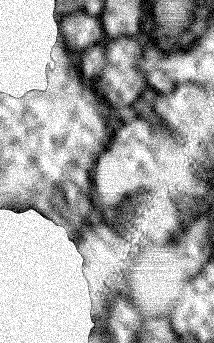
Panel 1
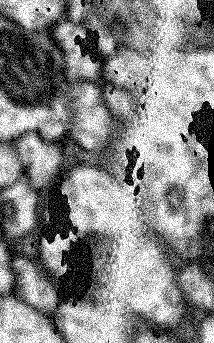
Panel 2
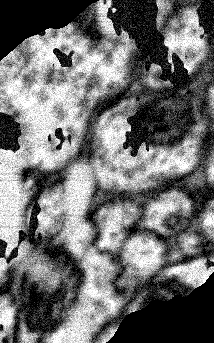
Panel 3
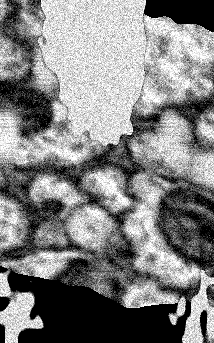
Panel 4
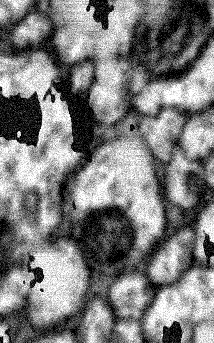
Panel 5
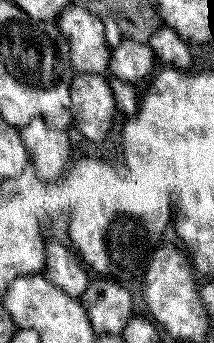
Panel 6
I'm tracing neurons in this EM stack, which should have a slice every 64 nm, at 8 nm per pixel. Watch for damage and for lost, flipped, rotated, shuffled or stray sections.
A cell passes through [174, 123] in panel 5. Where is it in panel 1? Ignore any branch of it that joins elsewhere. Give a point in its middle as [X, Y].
[179, 112]

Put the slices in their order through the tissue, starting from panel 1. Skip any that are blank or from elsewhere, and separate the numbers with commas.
1, 5, 2, 3, 4, 6

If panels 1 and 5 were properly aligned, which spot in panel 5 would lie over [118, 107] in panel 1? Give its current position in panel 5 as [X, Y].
[101, 125]

